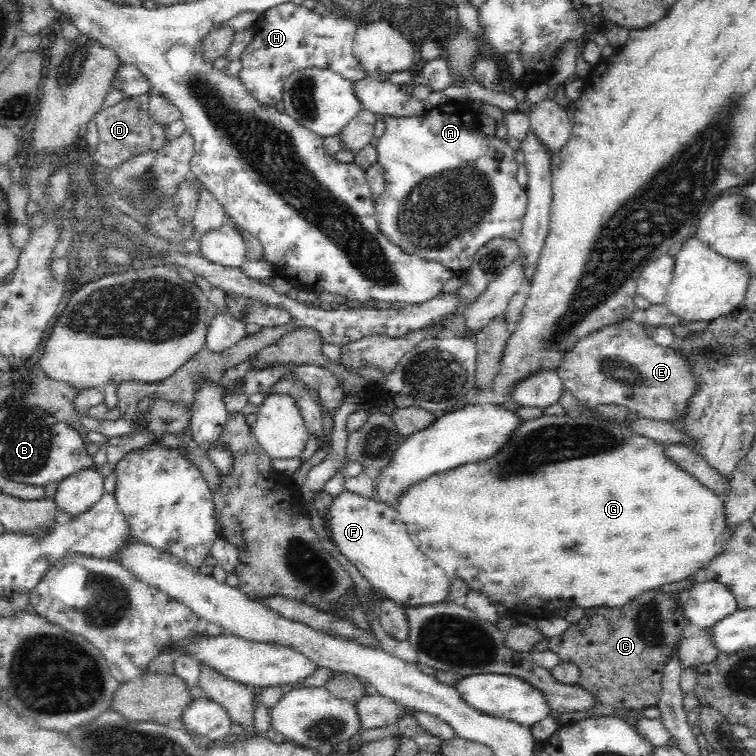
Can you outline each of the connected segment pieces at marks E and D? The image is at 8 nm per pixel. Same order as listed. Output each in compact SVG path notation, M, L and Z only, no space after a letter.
M622 321L600 328L578 340L562 357L555 368L563 387L574 395L584 408L595 409L598 405L616 404L625 406L641 418L676 424L685 415L689 402L697 391L697 376L688 364L688 357L673 346L663 347L649 335L646 324Z
M144 93L137 97L124 97L116 105L97 111L93 120L99 134L99 144L91 157L100 169L111 169L130 156L157 151L165 145L164 126L149 115L148 102L148 95Z

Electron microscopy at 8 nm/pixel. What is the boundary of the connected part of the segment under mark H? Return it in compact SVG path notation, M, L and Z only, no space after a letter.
M278 4L265 11L262 23L253 29L254 39L239 57L241 69L237 77L250 88L250 92L254 92L254 99L270 107L283 100L283 86L294 71L330 69L346 80L362 80L367 74L354 56L356 34L356 24L348 22L348 18L340 18L340 14L328 14L322 18L303 5Z

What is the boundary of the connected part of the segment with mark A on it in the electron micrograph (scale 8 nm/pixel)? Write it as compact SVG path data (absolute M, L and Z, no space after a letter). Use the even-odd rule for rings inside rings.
M467 103L431 106L420 116L383 115L385 133L374 141L386 179L383 193L374 203L380 232L405 253L438 261L456 276L465 274L479 249L492 238L519 237L527 204L526 191L517 182L515 151L506 141L482 133L476 115Z

